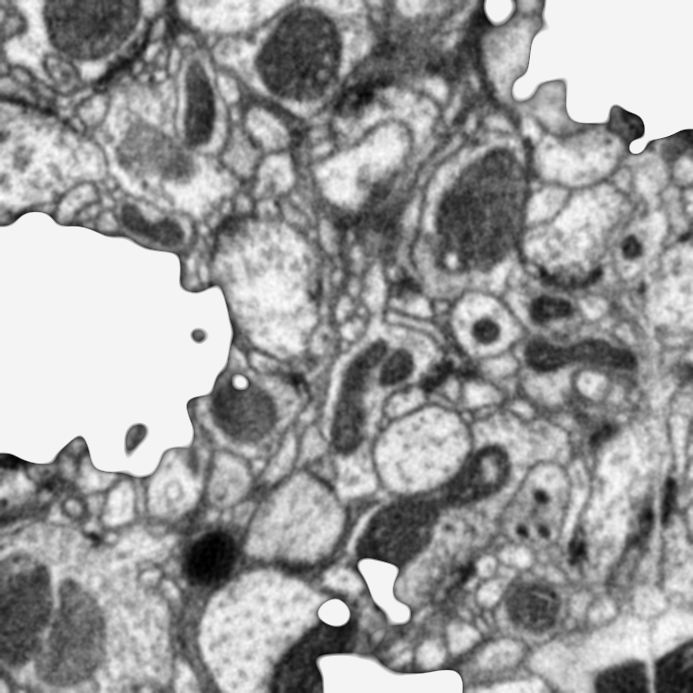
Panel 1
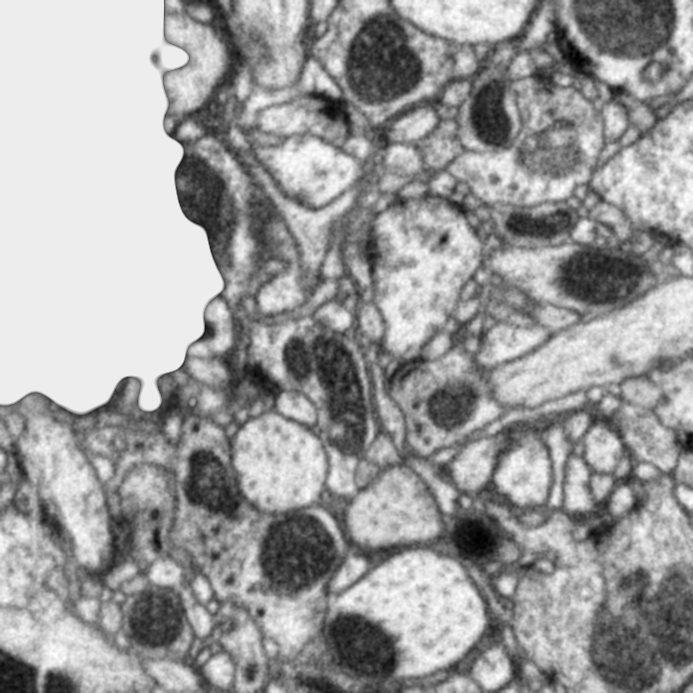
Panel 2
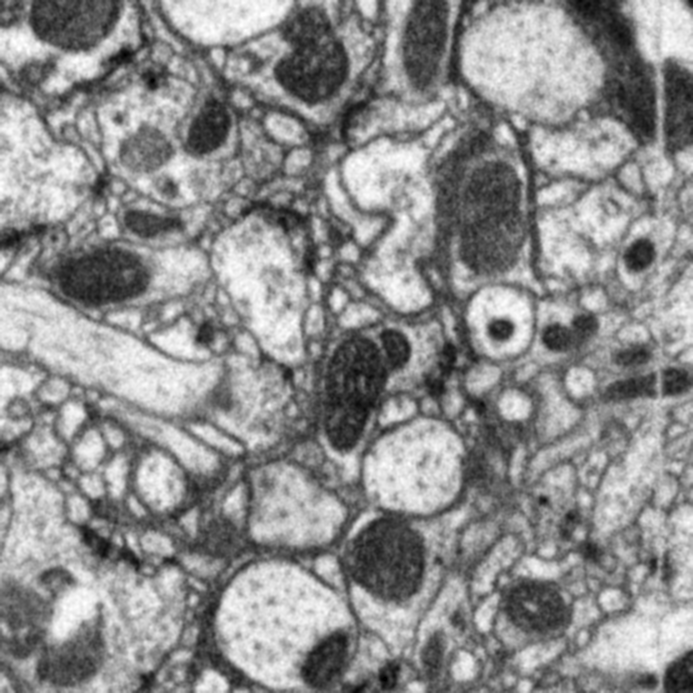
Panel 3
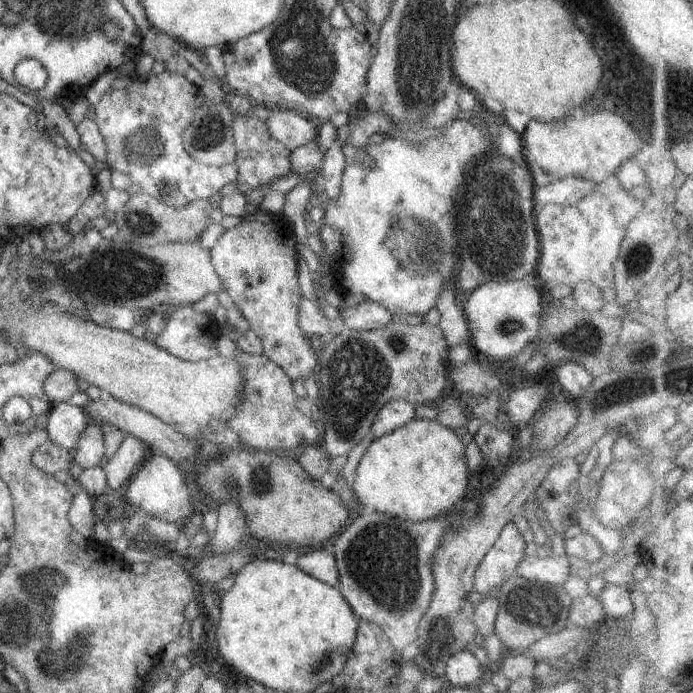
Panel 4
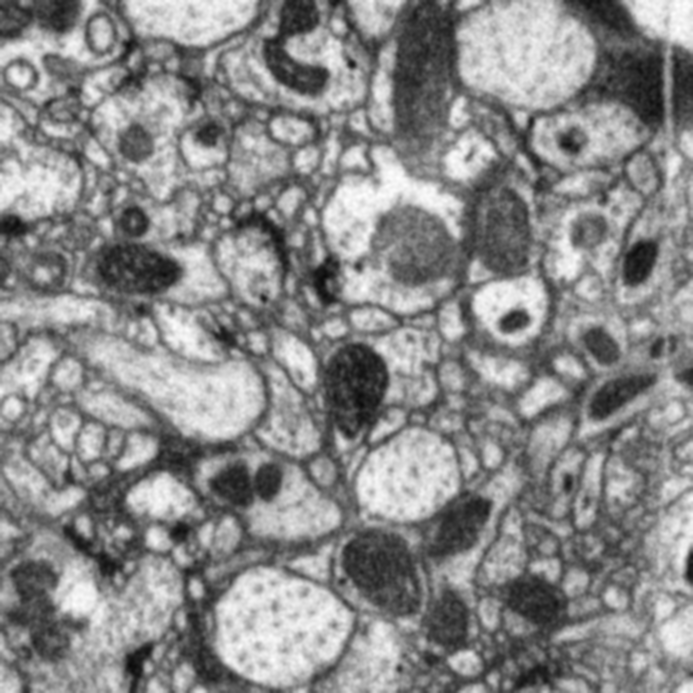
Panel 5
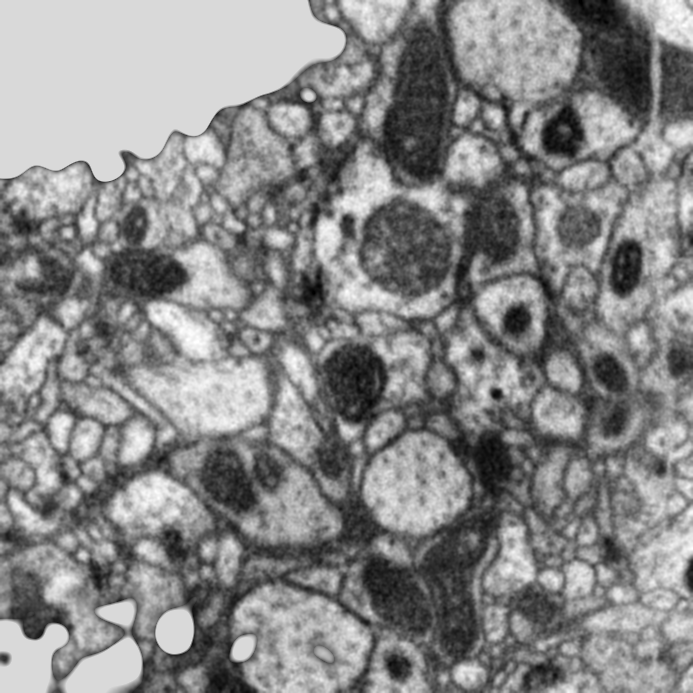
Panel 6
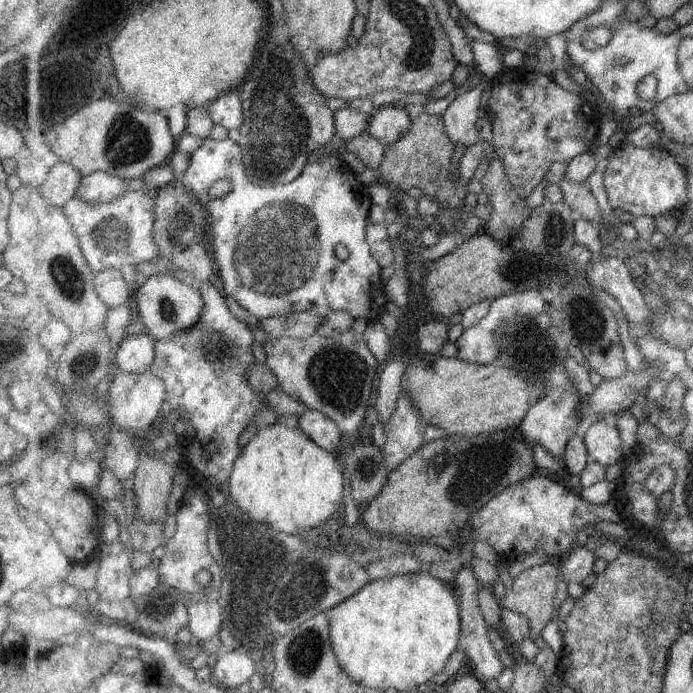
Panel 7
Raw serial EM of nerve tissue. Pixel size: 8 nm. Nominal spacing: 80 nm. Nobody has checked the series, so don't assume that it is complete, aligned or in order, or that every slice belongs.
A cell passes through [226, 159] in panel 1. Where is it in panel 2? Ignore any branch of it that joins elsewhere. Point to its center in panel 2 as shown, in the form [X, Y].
[441, 148]

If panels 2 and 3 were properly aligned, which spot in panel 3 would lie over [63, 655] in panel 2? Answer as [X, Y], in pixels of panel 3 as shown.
[636, 646]

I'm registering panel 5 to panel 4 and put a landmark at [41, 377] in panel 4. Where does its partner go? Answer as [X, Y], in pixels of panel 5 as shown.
[40, 373]

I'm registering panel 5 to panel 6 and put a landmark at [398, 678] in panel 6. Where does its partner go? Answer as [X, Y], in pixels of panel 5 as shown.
[386, 660]

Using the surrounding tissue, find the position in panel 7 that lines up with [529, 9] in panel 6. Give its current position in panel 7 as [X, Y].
[165, 16]

